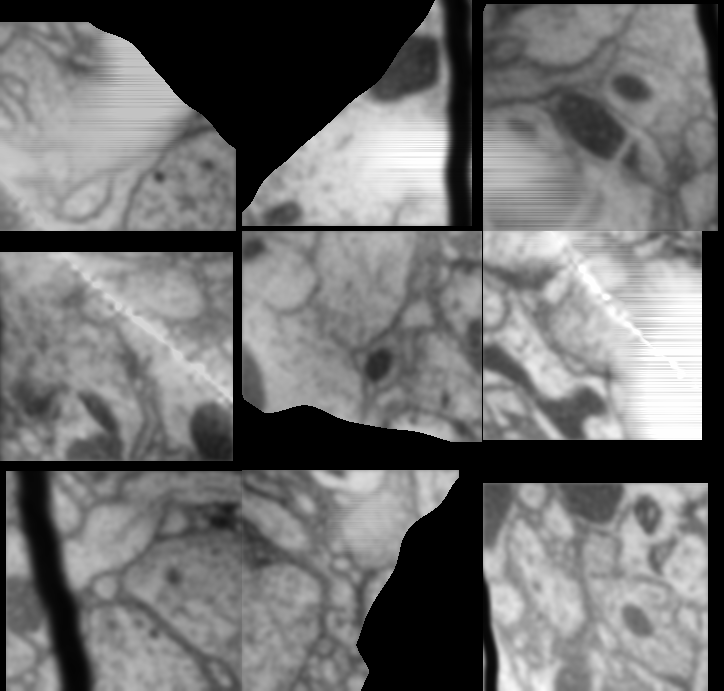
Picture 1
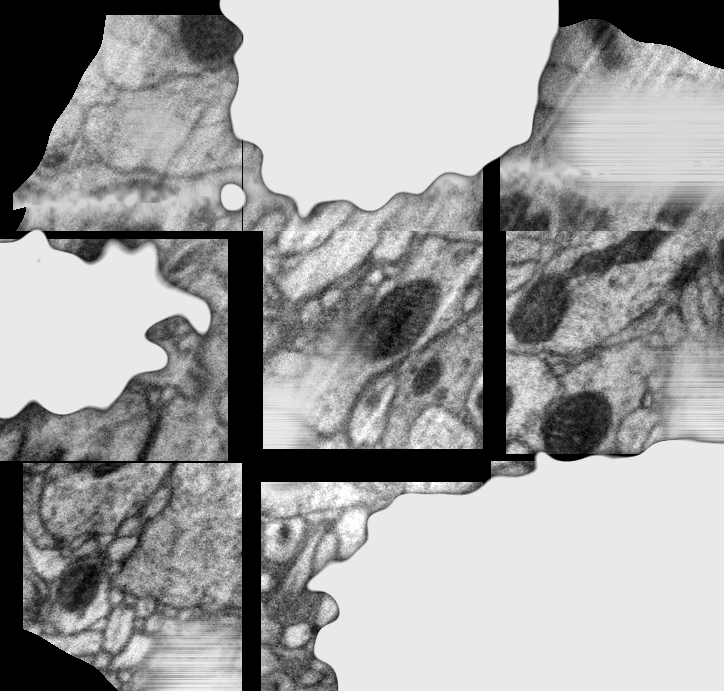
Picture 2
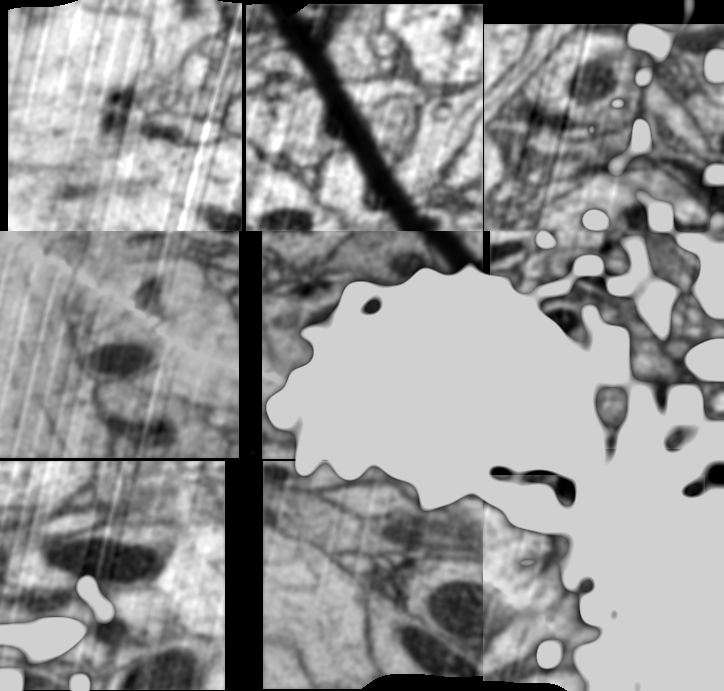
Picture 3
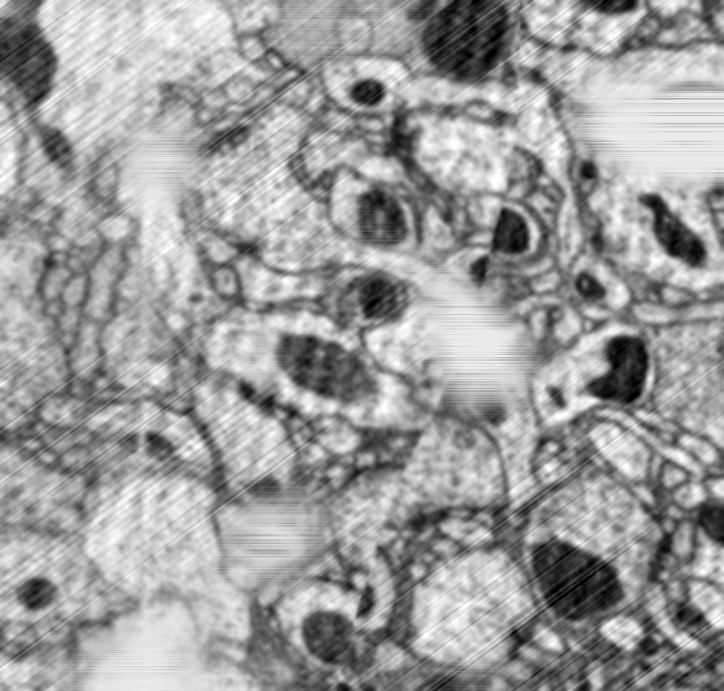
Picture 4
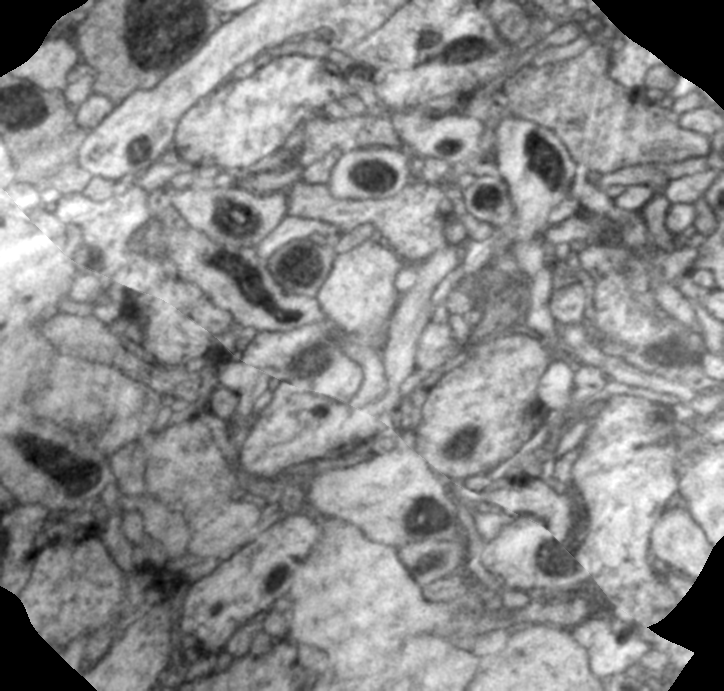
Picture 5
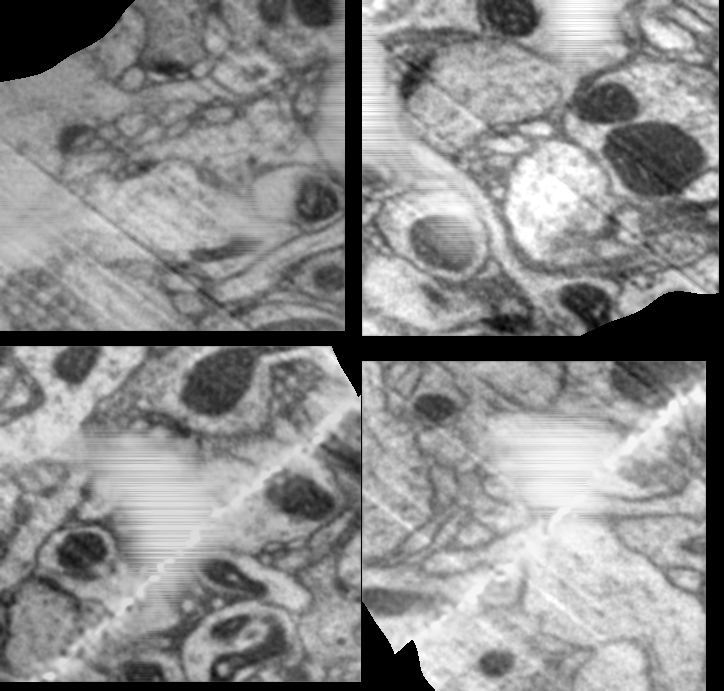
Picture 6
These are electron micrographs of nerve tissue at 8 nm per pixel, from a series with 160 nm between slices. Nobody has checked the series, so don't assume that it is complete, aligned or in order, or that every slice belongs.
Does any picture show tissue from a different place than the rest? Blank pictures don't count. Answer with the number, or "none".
none

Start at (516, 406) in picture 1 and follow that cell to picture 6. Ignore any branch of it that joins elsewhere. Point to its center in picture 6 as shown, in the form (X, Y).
(161, 616)

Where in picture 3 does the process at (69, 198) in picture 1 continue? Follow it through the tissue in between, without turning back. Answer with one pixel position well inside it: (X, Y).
(396, 121)

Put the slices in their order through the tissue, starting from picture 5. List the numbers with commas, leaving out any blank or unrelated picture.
5, 4, 6, 3, 2, 1

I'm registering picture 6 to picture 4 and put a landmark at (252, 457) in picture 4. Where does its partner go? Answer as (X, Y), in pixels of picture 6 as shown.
(647, 466)

